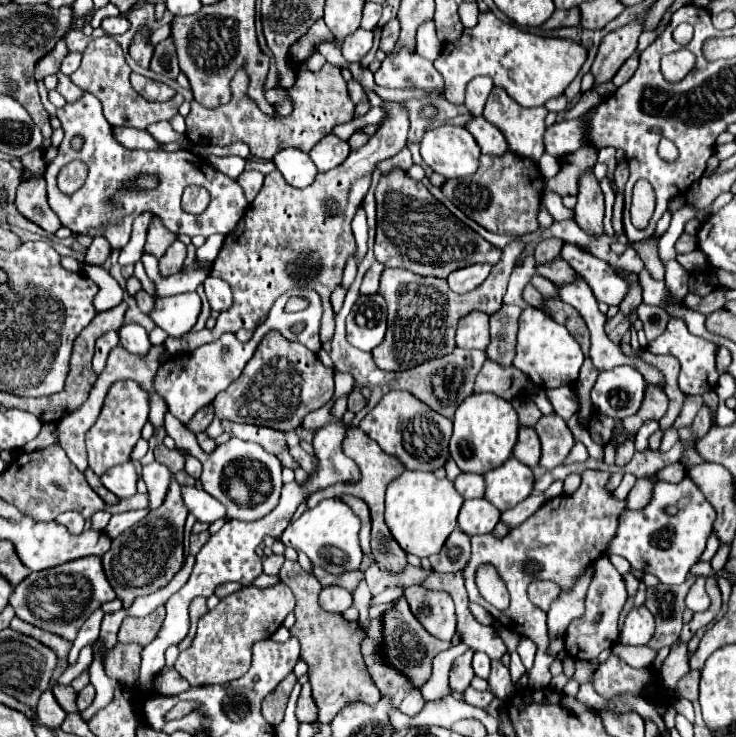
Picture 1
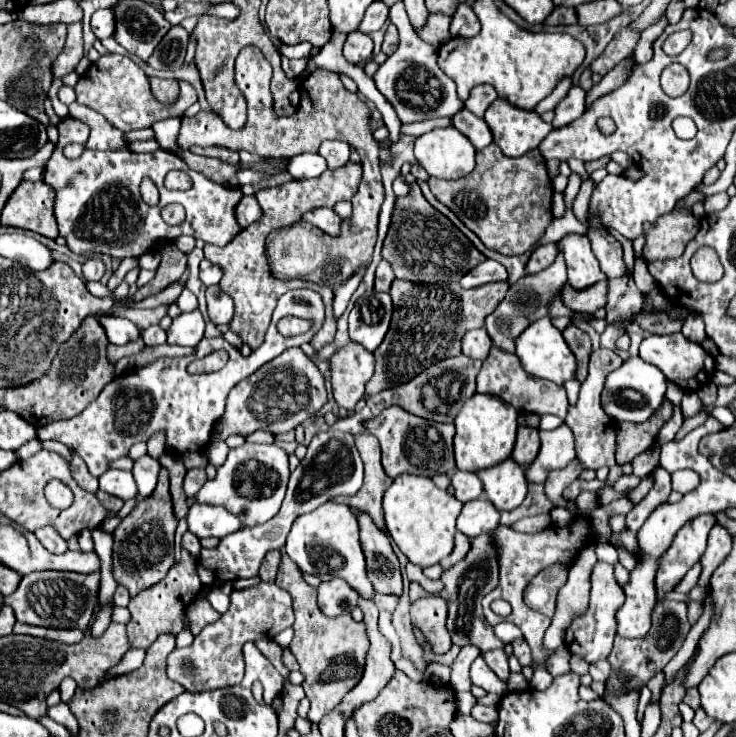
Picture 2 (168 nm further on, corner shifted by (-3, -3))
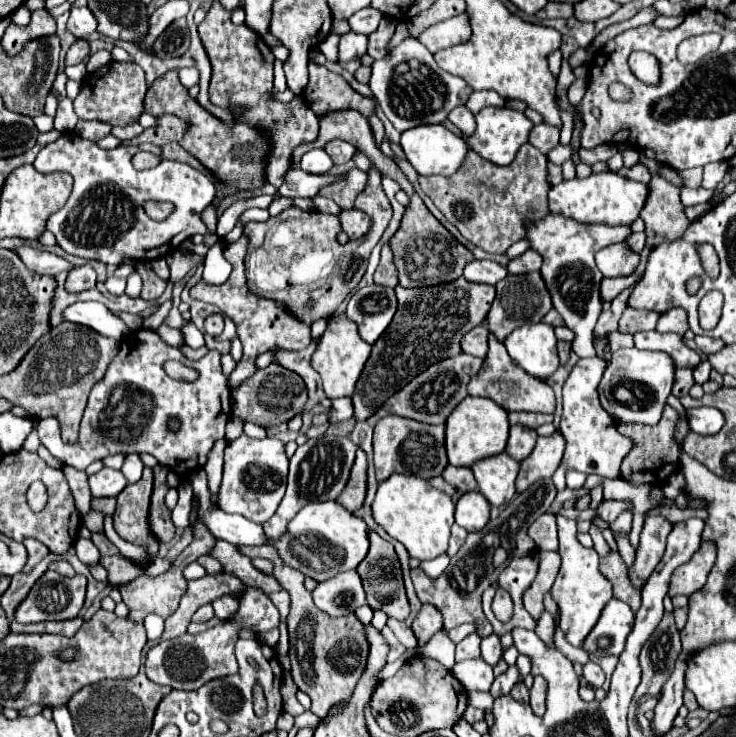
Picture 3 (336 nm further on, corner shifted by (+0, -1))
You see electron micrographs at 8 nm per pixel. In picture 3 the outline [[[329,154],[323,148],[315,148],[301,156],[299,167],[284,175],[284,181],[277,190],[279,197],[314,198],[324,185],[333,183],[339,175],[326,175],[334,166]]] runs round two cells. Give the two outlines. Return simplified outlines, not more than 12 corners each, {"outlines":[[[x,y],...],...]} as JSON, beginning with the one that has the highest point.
{"outlines":[[[323,148],[301,156],[299,170],[326,175],[334,165]],[[291,169],[279,197],[314,198],[339,175],[310,175]]]}

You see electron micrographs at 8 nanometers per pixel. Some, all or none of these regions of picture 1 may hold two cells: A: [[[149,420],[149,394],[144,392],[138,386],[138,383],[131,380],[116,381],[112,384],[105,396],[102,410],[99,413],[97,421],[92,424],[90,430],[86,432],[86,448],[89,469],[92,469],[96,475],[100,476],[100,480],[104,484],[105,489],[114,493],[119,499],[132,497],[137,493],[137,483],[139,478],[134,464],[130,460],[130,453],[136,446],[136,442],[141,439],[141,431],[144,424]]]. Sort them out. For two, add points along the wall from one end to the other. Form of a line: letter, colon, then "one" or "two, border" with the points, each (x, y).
A: two, border (130, 461), (128, 460), (108, 468), (100, 476)

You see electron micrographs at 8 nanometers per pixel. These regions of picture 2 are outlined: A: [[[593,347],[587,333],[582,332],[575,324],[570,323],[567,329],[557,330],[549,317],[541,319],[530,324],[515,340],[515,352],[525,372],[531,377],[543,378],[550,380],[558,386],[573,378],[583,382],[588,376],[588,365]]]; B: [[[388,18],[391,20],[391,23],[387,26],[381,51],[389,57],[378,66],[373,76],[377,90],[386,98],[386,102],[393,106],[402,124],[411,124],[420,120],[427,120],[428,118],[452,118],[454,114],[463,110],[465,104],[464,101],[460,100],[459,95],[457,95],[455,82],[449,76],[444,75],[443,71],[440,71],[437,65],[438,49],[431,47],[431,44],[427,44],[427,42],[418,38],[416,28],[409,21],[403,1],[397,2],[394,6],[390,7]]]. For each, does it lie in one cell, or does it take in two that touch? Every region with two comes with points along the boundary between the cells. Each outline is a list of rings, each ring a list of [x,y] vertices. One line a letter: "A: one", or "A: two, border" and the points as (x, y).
A: two, border (562, 333), (568, 349), (575, 358), (574, 377)
B: two, border (390, 24), (396, 28), (399, 40), (397, 47), (389, 56)

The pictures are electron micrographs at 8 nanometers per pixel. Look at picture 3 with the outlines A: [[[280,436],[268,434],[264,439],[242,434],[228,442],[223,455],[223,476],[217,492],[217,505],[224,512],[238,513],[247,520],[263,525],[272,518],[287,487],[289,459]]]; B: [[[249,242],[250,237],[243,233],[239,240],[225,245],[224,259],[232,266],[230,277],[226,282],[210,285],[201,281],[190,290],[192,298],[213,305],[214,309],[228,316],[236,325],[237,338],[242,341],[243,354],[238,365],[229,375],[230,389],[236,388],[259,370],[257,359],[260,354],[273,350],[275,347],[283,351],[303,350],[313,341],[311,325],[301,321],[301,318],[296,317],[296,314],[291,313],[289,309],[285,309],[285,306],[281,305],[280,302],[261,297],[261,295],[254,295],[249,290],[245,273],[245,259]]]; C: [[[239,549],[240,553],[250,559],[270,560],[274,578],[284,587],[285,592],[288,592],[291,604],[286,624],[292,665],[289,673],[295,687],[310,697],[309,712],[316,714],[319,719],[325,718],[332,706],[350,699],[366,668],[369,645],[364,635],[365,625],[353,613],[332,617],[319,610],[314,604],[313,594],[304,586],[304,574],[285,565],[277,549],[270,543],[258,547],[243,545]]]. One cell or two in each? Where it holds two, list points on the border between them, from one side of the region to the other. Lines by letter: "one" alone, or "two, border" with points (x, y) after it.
A: one
B: one
C: one

